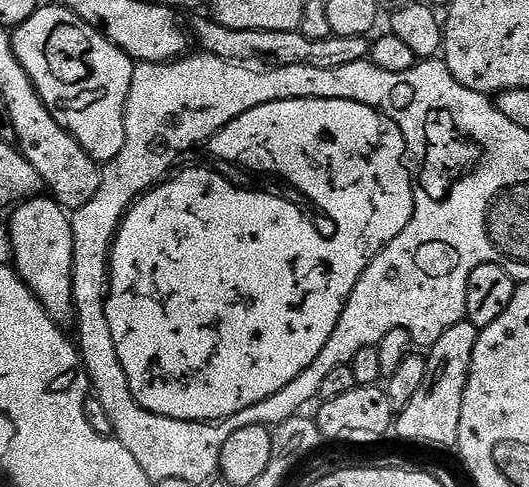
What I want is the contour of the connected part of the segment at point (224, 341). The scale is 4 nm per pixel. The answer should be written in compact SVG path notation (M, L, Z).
M288 99L283 102L268 102L267 105L256 106L255 109L248 110L247 113L241 114L235 121L229 123L228 126L221 130L219 134L213 135L207 144L207 150L209 150L213 158L223 163L235 165L253 173L271 175L287 181L305 198L309 199L337 227L333 239L327 239L289 202L283 201L279 197L271 197L267 193L241 189L233 185L221 174L203 167L191 167L181 172L177 177L172 176L164 180L161 184L158 184L156 187L140 196L137 202L129 208L128 215L122 219L120 227L117 228L117 233L111 248L111 282L105 301L105 312L107 313L107 325L111 325L111 337L115 341L115 353L119 353L119 365L123 365L123 373L125 374L127 385L131 389L131 393L135 397L137 404L151 413L162 415L168 419L182 419L188 423L216 424L222 419L235 417L235 413L243 413L243 409L251 409L251 405L259 405L259 401L267 401L267 397L271 397L271 393L279 393L279 389L283 389L283 385L291 385L291 381L295 381L295 377L299 377L299 373L303 373L303 369L307 369L307 365L311 365L311 361L315 361L315 357L319 357L319 353L323 353L323 345L327 345L327 337L331 337L331 333L335 333L335 325L339 325L339 317L343 313L343 309L347 305L347 301L359 281L359 277L366 271L371 261L382 249L385 248L387 244L390 244L395 237L399 237L399 233L410 223L411 217L414 215L414 180L412 172L410 171L409 173L408 169L405 167L405 163L407 164L408 151L406 149L405 138L399 129L399 125L395 125L395 121L391 121L387 116L380 114L375 109L371 109L367 105L359 105L355 101L339 101L338 99Z

